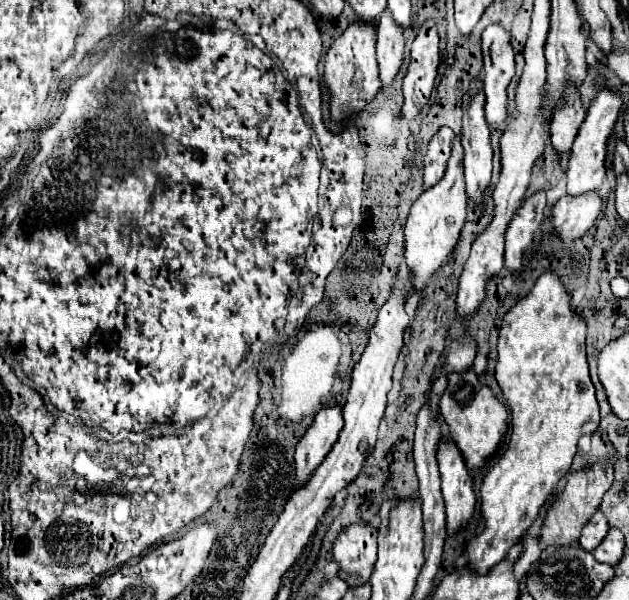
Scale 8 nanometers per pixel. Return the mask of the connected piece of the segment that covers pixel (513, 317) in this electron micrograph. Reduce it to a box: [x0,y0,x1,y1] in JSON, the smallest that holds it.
[467,273,599,575]

